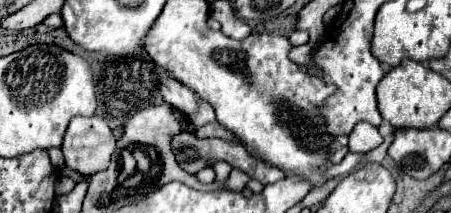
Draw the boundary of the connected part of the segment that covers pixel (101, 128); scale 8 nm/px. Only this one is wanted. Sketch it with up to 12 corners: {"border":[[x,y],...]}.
{"border":[[73,117],[65,165],[85,177],[109,167],[117,139],[103,117]]}

